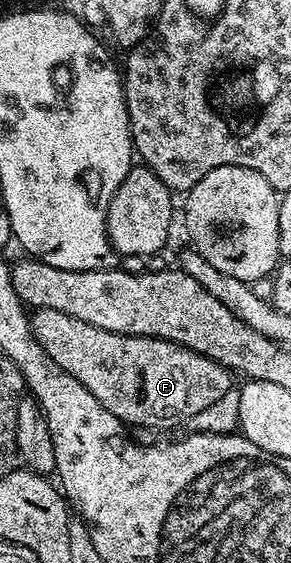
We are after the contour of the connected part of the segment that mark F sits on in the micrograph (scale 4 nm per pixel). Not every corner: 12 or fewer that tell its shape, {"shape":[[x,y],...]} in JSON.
{"shape":[[50,308],[32,334],[130,427],[183,426],[234,387],[170,340]]}

